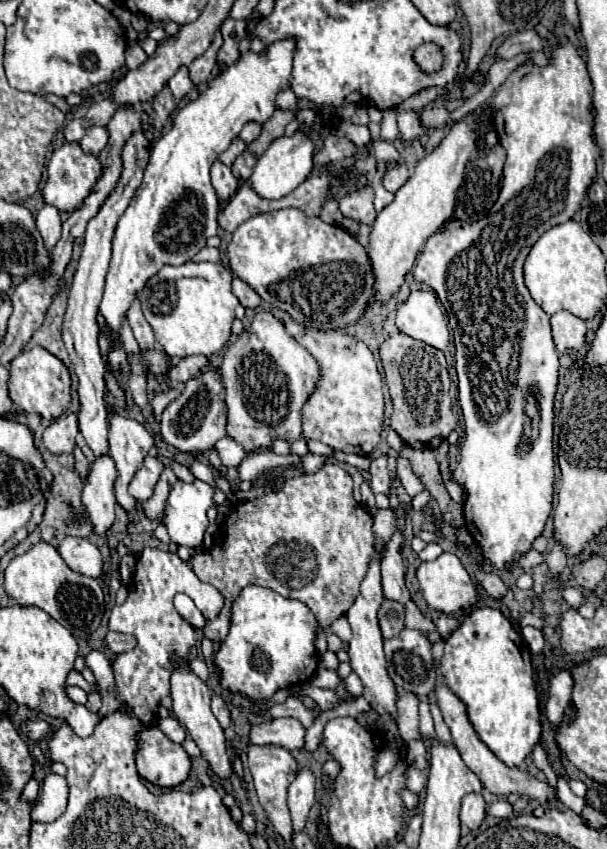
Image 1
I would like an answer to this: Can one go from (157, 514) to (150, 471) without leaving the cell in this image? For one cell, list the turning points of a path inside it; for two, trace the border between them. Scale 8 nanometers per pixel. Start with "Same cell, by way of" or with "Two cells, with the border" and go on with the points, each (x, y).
Two cells, with the border (141, 512), (142, 503), (150, 499), (154, 494), (155, 486), (165, 467)

